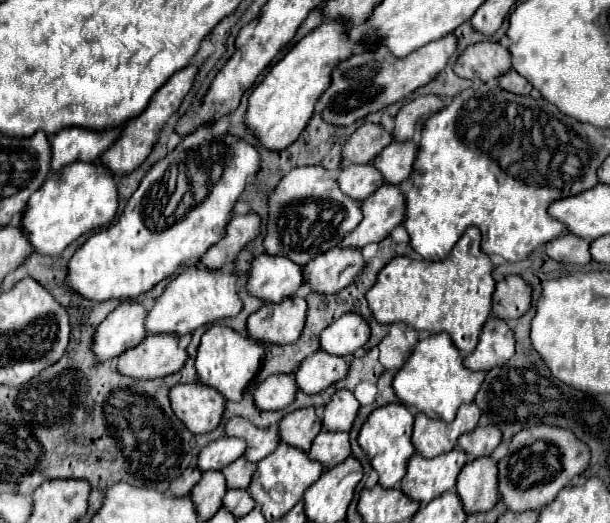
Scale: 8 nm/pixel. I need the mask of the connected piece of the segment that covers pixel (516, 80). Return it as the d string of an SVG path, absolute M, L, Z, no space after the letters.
M510 70L510 72L506 72L502 78L500 78L500 84L498 84L502 90L506 90L506 92L514 92L514 94L522 94L522 96L528 96L530 94L530 90L532 90L532 86L526 82L526 80L522 80L522 76L518 76L514 70Z

